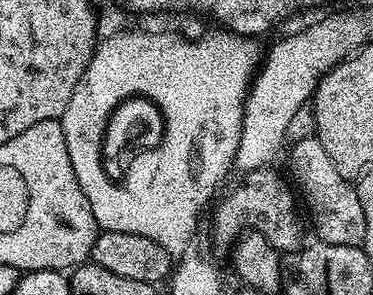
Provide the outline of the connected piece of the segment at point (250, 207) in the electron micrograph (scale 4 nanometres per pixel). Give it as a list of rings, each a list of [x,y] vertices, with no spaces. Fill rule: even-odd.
[[[276,168],[249,170],[241,178],[244,179],[224,199],[221,197],[215,203],[216,211],[212,214],[213,240],[218,245],[228,248],[241,234],[251,228],[257,230],[262,236],[266,236],[266,240],[270,240],[270,244],[278,251],[299,251],[305,241],[306,222],[302,217],[302,210],[298,205],[298,198],[293,187],[291,185],[288,187],[284,183],[283,176],[276,171]],[[296,202],[298,207],[296,207]],[[300,214],[302,219],[300,219]]]

